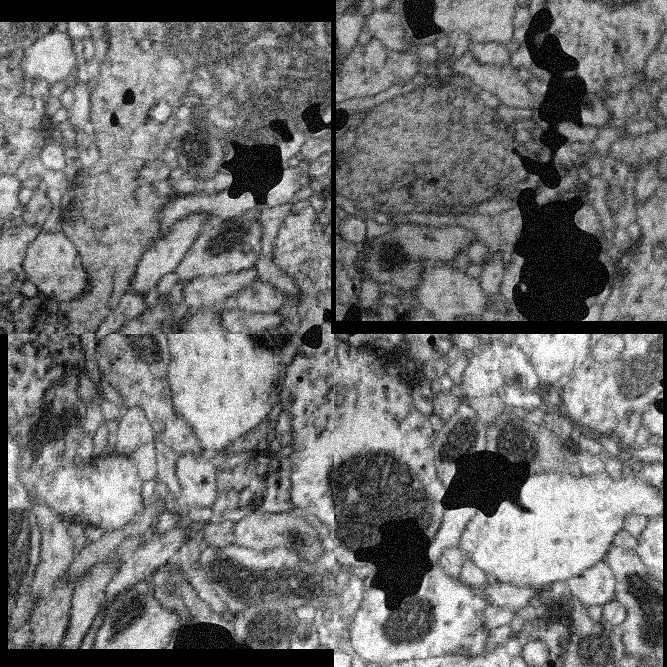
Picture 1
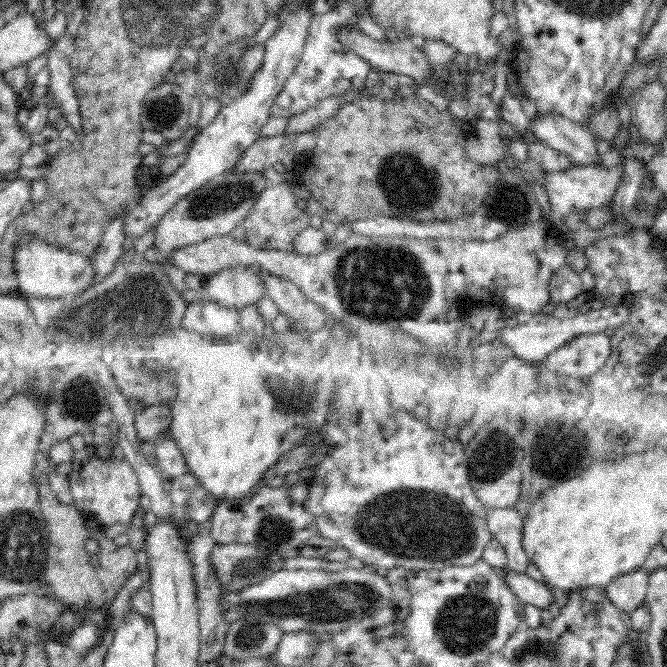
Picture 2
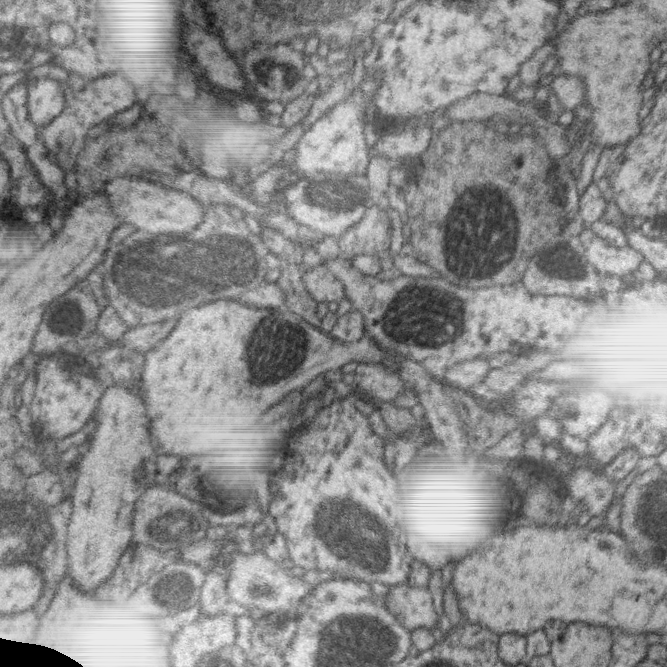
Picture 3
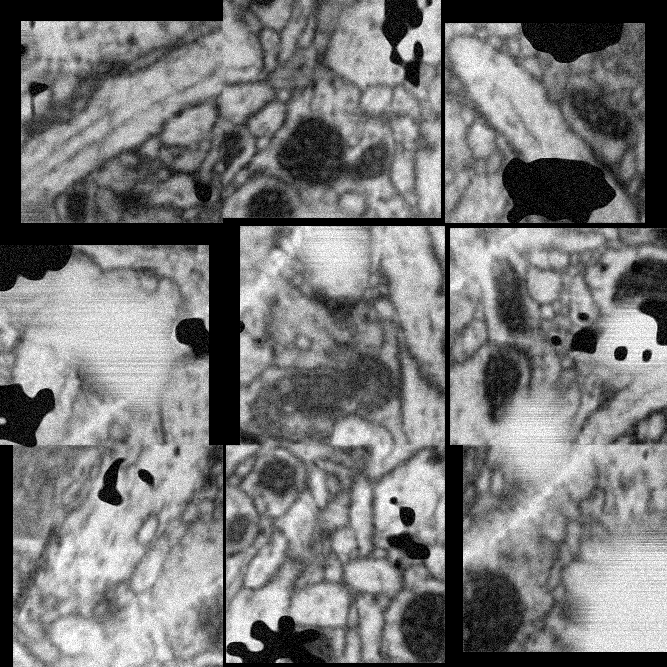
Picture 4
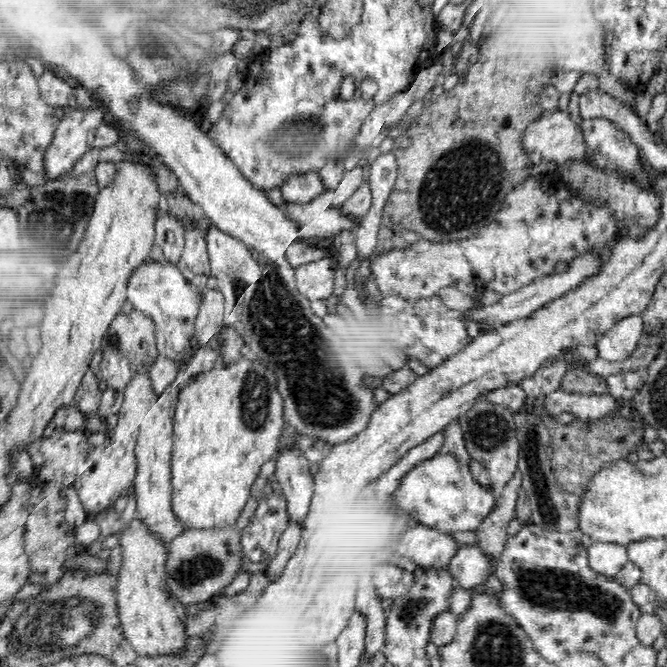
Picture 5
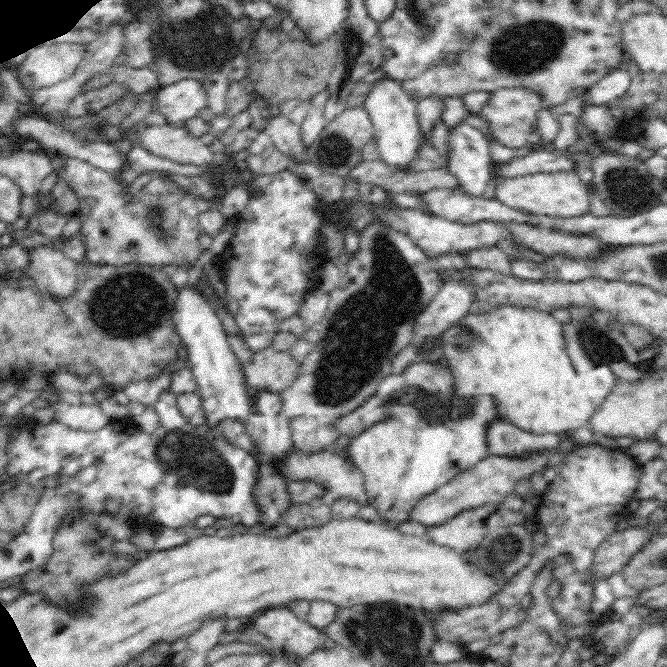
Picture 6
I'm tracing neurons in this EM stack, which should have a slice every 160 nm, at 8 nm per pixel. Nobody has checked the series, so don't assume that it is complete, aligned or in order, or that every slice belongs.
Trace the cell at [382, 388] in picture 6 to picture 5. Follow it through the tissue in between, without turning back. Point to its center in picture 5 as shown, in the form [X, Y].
[173, 306]

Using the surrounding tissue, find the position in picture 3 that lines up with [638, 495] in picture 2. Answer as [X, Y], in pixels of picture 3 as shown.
[545, 571]

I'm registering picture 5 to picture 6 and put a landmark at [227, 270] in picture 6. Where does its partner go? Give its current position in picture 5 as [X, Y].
[433, 284]

